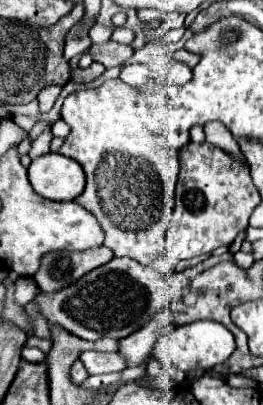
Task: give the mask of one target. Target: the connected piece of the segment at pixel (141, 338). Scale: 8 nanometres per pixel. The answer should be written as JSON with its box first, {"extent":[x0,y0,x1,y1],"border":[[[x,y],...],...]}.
{"extent":[118,309,172,367],"border":[[[164,309],[156,313],[156,317],[148,325],[118,341],[118,353],[124,357],[126,367],[134,367],[146,361],[154,349],[154,343],[164,333],[170,333],[170,331],[172,331],[172,317],[170,317],[170,311]]]}

